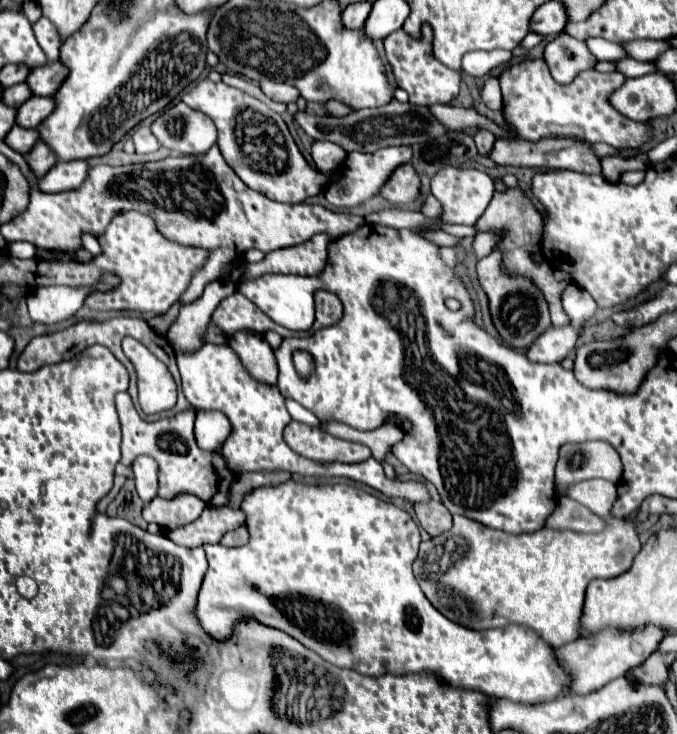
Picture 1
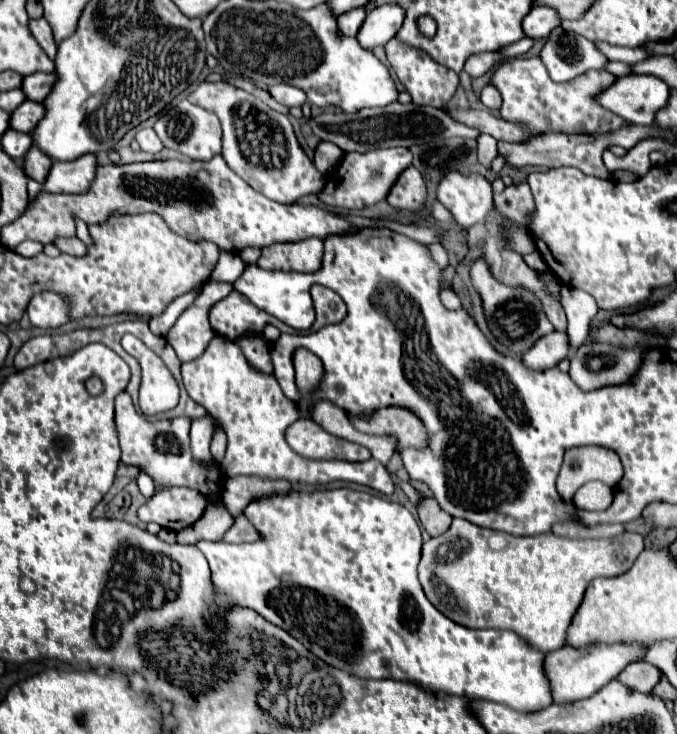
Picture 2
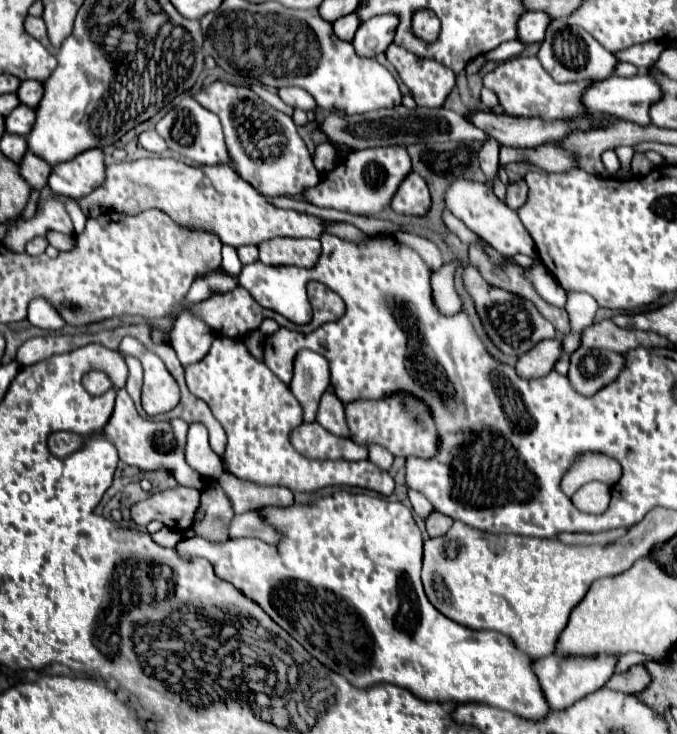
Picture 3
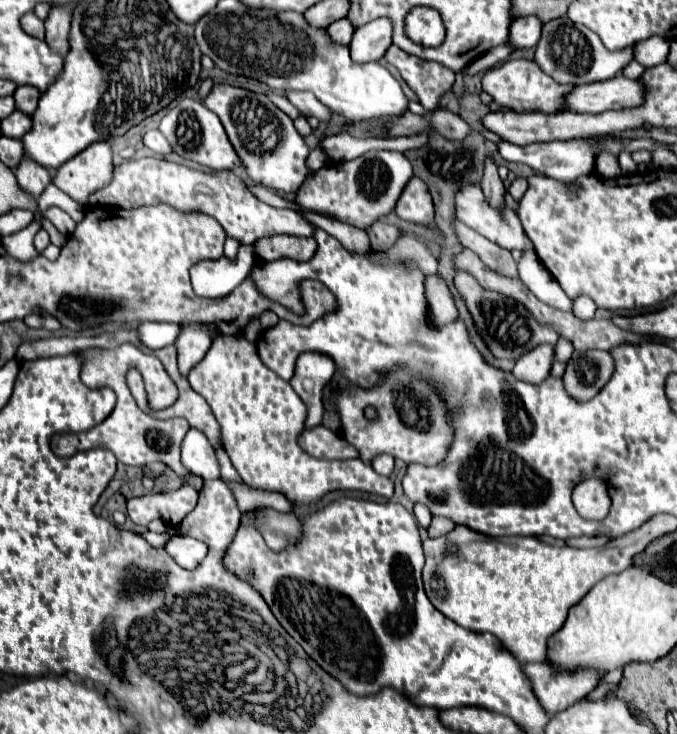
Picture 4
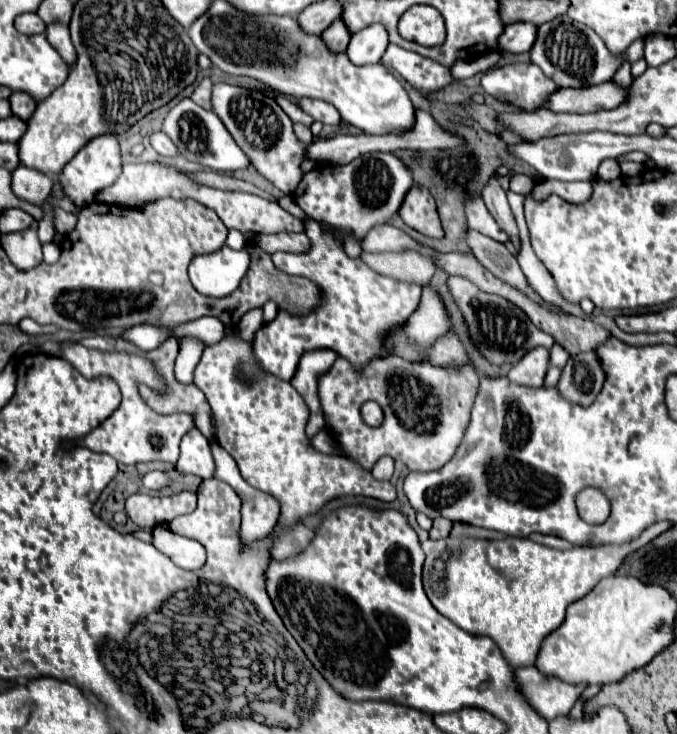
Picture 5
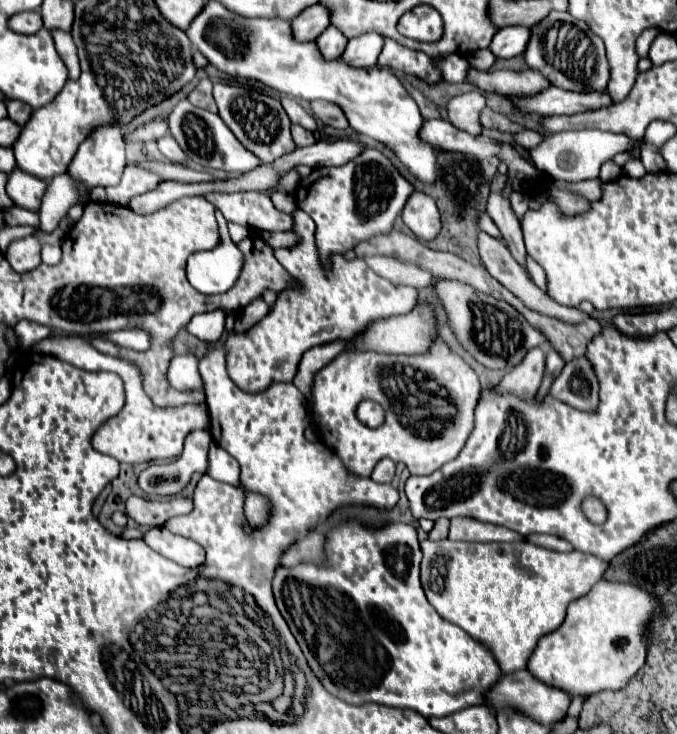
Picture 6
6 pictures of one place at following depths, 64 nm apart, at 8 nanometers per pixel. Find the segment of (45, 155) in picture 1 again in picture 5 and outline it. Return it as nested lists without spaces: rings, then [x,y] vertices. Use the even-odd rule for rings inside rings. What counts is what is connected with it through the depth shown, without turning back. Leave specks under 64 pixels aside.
[[[20,164],[14,172],[12,172],[12,190],[16,190],[16,196],[32,202],[32,204],[42,204],[46,200],[46,196],[52,192],[54,180],[52,176],[28,168],[24,164]]]

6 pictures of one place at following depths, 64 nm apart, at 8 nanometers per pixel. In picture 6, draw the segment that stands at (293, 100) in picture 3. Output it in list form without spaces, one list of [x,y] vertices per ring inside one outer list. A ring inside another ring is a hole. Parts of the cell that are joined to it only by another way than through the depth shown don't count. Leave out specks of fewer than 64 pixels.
[[[316,100],[316,102],[312,102],[312,112],[314,112],[326,126],[348,128],[348,122],[344,120],[344,112],[340,112],[340,108],[336,108],[336,104],[332,104],[332,102]]]

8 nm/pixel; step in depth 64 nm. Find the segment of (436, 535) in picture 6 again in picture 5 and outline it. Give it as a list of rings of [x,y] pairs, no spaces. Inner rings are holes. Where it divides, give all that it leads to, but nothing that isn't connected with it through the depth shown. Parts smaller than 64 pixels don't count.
[[[436,518],[434,520],[434,526],[430,530],[430,538],[438,540],[438,538],[446,538],[452,530],[452,520],[446,520],[446,518]]]

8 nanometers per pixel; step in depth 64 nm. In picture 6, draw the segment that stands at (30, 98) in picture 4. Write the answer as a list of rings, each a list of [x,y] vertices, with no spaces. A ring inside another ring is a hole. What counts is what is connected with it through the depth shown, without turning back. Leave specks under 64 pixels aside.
[[[8,100],[6,104],[8,104],[8,118],[12,118],[20,126],[24,126],[32,114],[32,108],[28,104],[24,104],[22,100]]]

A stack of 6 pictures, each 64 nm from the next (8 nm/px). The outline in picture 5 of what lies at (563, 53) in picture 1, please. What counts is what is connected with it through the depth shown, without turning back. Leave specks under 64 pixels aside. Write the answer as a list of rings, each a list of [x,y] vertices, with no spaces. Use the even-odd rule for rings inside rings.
[[[564,14],[540,26],[538,38],[530,50],[530,58],[532,58],[532,64],[540,66],[542,72],[548,78],[552,78],[560,88],[582,88],[582,86],[594,86],[594,84],[608,82],[616,74],[616,70],[622,66],[622,62],[640,60],[642,42],[644,40],[636,40],[622,56],[614,56],[602,44],[602,38],[594,30],[590,30],[588,26]]]

